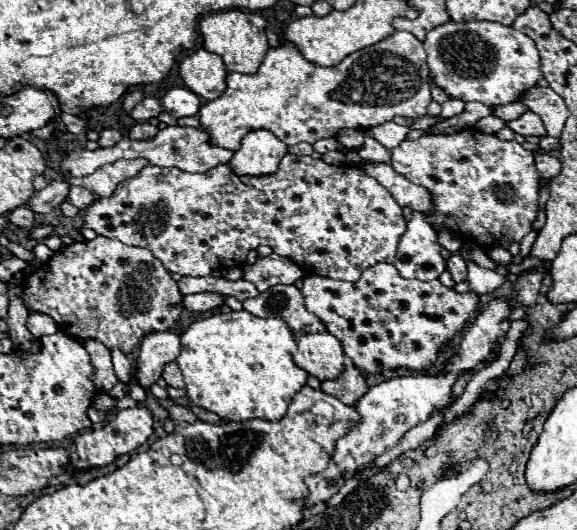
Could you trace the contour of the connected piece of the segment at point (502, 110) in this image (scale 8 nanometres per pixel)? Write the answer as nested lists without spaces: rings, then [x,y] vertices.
[[[510,103],[510,105],[500,105],[494,109],[494,115],[504,119],[504,121],[512,121],[516,117],[520,117],[520,113],[528,111],[528,107],[524,107],[522,103]]]

